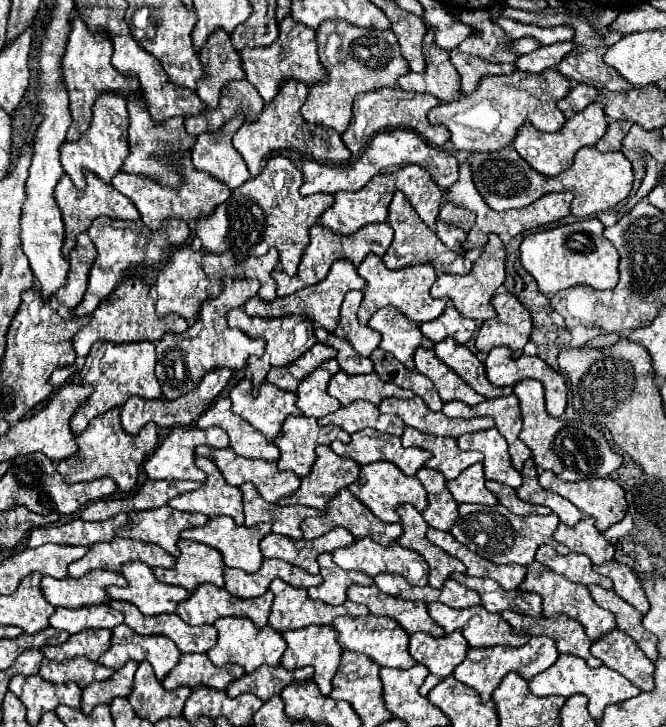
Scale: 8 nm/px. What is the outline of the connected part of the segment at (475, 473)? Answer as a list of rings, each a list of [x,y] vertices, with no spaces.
[[[481,462],[469,466],[455,480],[449,480],[447,488],[459,504],[497,504],[497,498],[485,488],[485,474]]]

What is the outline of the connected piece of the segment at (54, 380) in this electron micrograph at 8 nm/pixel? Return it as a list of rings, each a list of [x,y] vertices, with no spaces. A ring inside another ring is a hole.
[[[69,364],[69,366],[65,366],[65,368],[57,368],[57,370],[51,374],[49,382],[51,382],[53,388],[61,388],[61,386],[69,380],[69,376],[73,376],[75,372],[77,372],[77,366],[75,366],[75,364]]]

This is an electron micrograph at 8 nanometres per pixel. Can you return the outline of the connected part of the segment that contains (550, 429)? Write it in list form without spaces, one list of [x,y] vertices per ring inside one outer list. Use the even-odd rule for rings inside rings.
[[[521,380],[513,386],[513,394],[519,398],[523,430],[519,438],[531,448],[533,460],[543,470],[551,470],[557,478],[567,482],[579,482],[585,478],[607,478],[613,470],[621,466],[621,456],[615,454],[603,434],[583,422],[557,420],[547,414],[543,386],[539,380]]]

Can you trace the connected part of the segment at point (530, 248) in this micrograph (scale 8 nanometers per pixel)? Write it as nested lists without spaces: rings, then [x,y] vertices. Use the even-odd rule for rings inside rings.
[[[597,218],[527,234],[521,242],[521,264],[537,280],[543,294],[555,294],[575,284],[587,284],[595,290],[609,290],[619,282],[619,254],[603,238],[603,224]]]

